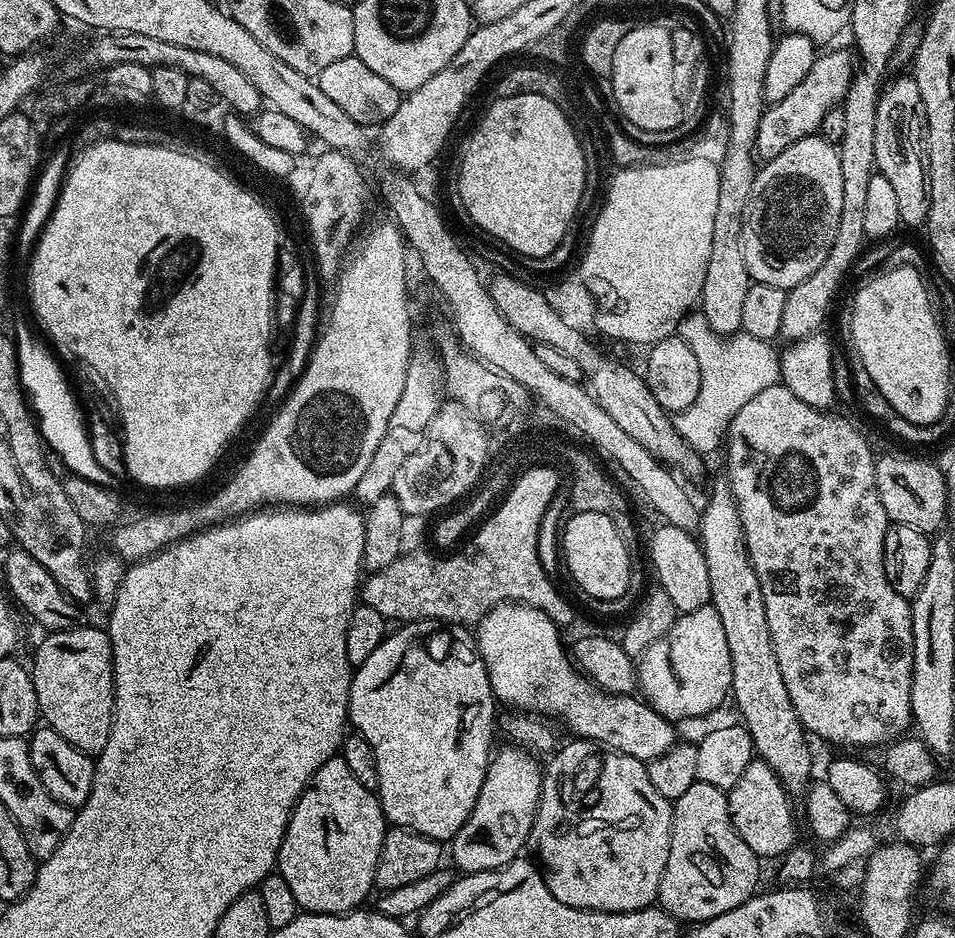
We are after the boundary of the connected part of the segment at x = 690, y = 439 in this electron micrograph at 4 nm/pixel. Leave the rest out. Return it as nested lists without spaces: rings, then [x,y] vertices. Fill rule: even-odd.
[[[693,310],[680,319],[678,335],[682,342],[690,346],[690,350],[694,350],[694,358],[698,358],[698,370],[702,370],[702,386],[698,390],[698,398],[694,398],[694,406],[675,413],[674,423],[678,434],[687,442],[689,448],[697,454],[705,454],[704,452],[714,451],[719,444],[721,447],[734,414],[738,414],[738,410],[742,410],[742,406],[746,406],[746,402],[750,402],[754,394],[762,394],[762,390],[781,383],[781,353],[777,350],[775,352],[769,341],[750,338],[750,334],[742,330],[732,333],[731,336],[720,335],[713,330],[710,322],[706,322],[704,313],[699,310]]]

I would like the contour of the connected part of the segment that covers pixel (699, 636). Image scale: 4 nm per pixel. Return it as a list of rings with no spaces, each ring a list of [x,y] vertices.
[[[705,606],[677,615],[674,626],[658,642],[651,644],[636,664],[636,679],[643,699],[658,714],[662,714],[669,722],[688,720],[691,716],[704,716],[712,712],[725,699],[729,699],[732,690],[732,671],[730,670],[730,650],[726,647],[726,634],[722,630],[722,618],[718,618],[718,610]]]

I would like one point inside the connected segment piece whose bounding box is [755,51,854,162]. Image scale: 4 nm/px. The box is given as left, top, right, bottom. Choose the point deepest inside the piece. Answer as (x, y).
(799, 115)

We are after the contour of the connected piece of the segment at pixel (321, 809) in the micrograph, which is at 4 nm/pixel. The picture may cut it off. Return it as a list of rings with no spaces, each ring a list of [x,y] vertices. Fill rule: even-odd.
[[[337,754],[325,762],[313,774],[312,781],[293,806],[276,859],[276,868],[294,893],[297,909],[331,916],[359,909],[363,905],[360,903],[368,895],[373,895],[385,831],[386,821],[379,795],[373,789],[362,786],[362,782],[350,774],[350,766],[346,766],[343,755]]]

